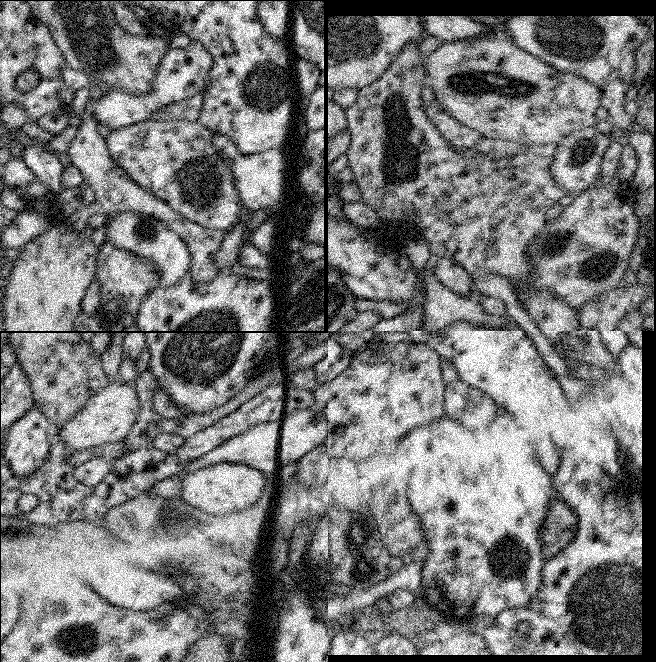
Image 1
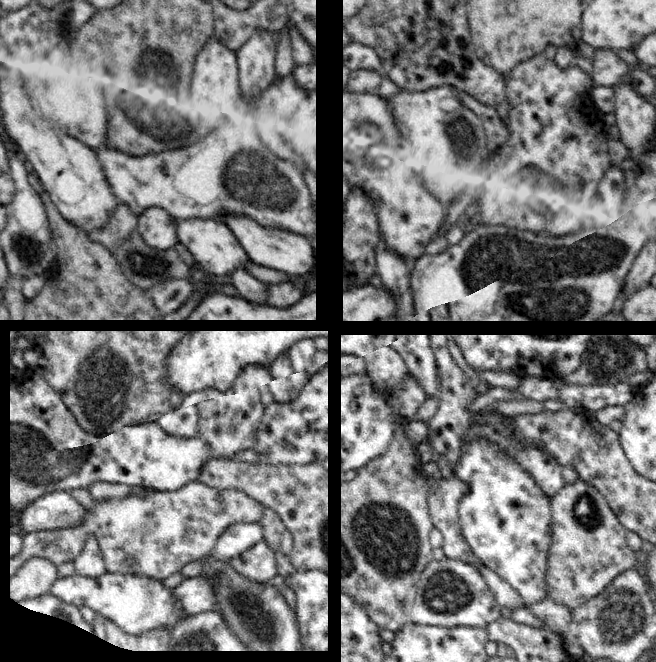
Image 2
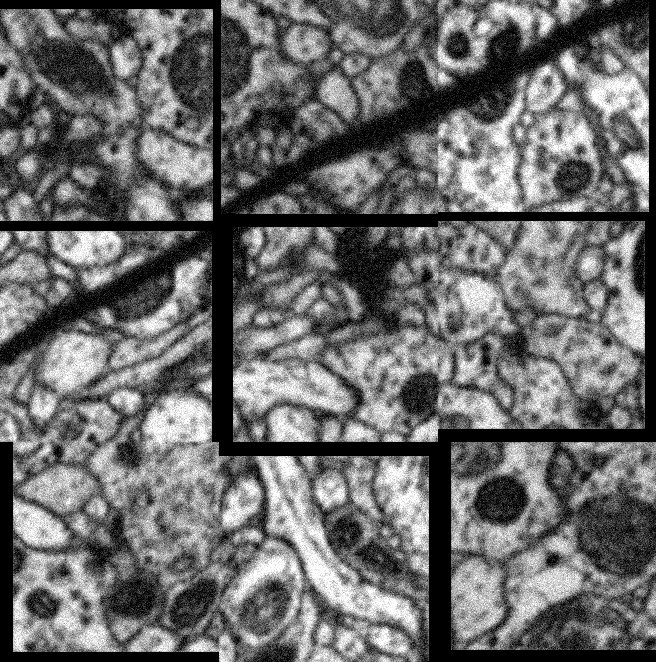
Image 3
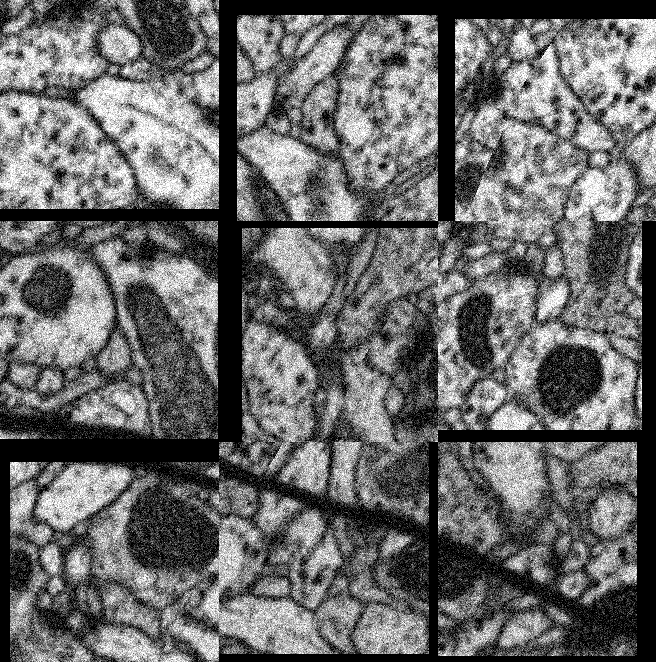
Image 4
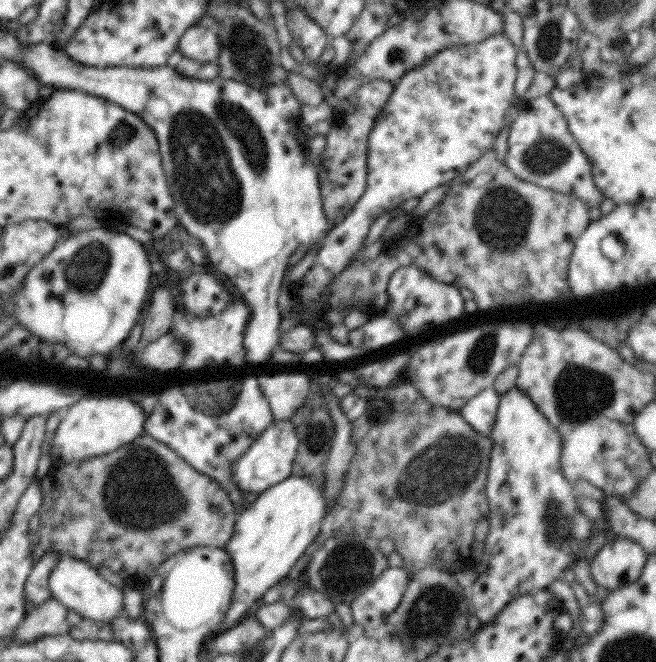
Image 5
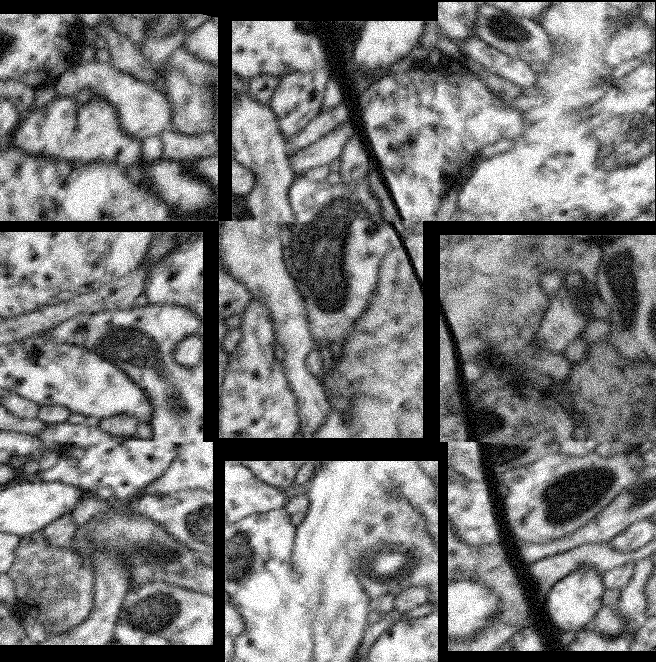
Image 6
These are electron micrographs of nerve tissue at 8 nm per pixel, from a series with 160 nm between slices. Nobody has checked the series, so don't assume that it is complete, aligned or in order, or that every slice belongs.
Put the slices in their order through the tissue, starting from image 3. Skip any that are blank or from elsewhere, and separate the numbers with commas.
3, 1, 2, 5, 4, 6

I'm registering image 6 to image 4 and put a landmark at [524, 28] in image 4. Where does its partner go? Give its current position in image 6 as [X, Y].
[539, 116]

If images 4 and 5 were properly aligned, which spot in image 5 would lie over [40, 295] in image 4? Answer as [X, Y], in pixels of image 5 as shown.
[81, 282]

